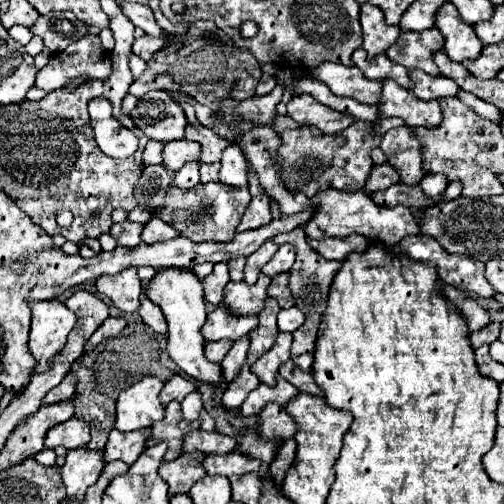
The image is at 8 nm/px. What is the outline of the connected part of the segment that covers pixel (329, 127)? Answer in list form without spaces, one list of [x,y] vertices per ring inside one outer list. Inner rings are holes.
[[[307,94],[291,98],[291,102],[287,104],[287,116],[299,124],[315,126],[325,134],[341,132],[355,122],[351,114],[335,112],[329,106],[317,102],[313,96],[307,96]]]

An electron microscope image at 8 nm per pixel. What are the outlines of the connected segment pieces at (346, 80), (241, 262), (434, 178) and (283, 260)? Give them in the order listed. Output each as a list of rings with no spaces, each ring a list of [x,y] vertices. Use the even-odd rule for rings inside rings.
[[[321,64],[309,72],[311,78],[325,82],[333,94],[353,98],[361,104],[379,104],[381,102],[381,80],[369,80],[357,66],[343,66],[343,64]]]
[[[237,258],[237,260],[231,260],[231,262],[227,262],[227,264],[229,264],[231,280],[233,280],[233,282],[239,282],[239,280],[243,280],[243,268],[245,268],[245,258]]]
[[[427,174],[421,180],[421,188],[423,188],[425,196],[429,196],[429,198],[435,198],[435,196],[443,194],[443,190],[447,188],[447,184],[449,184],[449,180],[443,174]]]
[[[283,244],[279,246],[279,250],[275,252],[275,256],[265,264],[263,272],[267,276],[277,276],[277,274],[283,274],[283,272],[289,272],[291,266],[295,262],[295,248],[291,244]]]

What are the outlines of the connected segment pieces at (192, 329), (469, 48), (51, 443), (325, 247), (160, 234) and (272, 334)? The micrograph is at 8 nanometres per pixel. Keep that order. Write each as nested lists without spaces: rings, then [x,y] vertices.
[[[169,268],[169,270],[157,270],[155,278],[145,286],[145,292],[149,296],[151,302],[155,302],[167,320],[169,332],[167,332],[167,352],[171,356],[171,360],[191,378],[209,384],[215,388],[213,394],[213,404],[219,408],[225,408],[221,402],[221,396],[227,388],[227,382],[223,378],[223,370],[221,364],[209,362],[205,358],[205,338],[201,334],[201,326],[203,320],[207,318],[205,312],[205,298],[203,298],[203,288],[201,288],[201,280],[197,280],[197,276],[191,270],[181,270],[181,268]]]
[[[451,2],[443,4],[443,8],[437,12],[435,26],[445,36],[445,54],[453,62],[479,58],[479,54],[483,50],[483,42],[477,40],[473,26],[469,26],[469,24],[465,24],[465,20],[461,20],[457,8],[453,8]]]
[[[71,418],[69,422],[63,422],[47,432],[45,446],[47,448],[65,446],[67,450],[73,450],[73,448],[87,446],[87,442],[89,442],[89,424],[85,420]]]
[[[351,234],[351,236],[345,236],[345,238],[327,238],[327,240],[307,240],[309,246],[325,256],[327,260],[345,260],[347,254],[351,252],[361,252],[369,246],[369,238],[365,236],[357,236],[357,234]]]
[[[153,216],[153,218],[145,224],[141,240],[143,240],[145,244],[155,244],[155,242],[165,242],[165,240],[171,240],[171,238],[177,238],[177,236],[179,236],[179,232],[177,232],[173,226],[165,224],[159,216]]]
[[[267,298],[265,310],[259,314],[259,326],[249,334],[251,338],[251,348],[247,354],[249,364],[255,364],[275,342],[279,330],[277,330],[277,312],[279,304],[275,298]]]

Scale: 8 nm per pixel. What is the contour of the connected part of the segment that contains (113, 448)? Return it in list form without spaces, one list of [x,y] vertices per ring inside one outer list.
[[[111,430],[107,446],[105,446],[105,462],[121,460],[125,464],[133,464],[141,452],[145,450],[147,432],[119,432]]]

